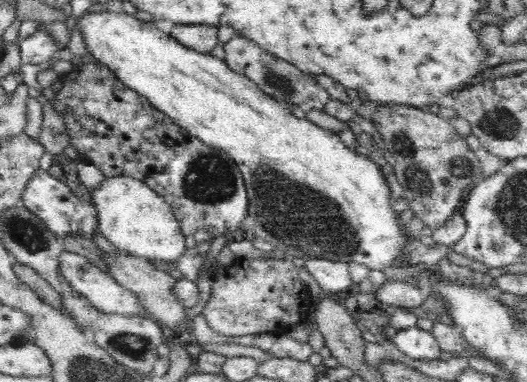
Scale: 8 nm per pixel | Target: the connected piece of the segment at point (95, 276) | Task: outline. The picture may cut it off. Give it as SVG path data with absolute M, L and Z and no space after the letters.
M65 249L61 255L58 255L57 259L60 272L73 286L73 289L83 297L86 297L99 311L103 313L147 316L145 310L139 306L139 298L133 292L119 285L111 274L103 272L97 266L91 264L87 258Z

